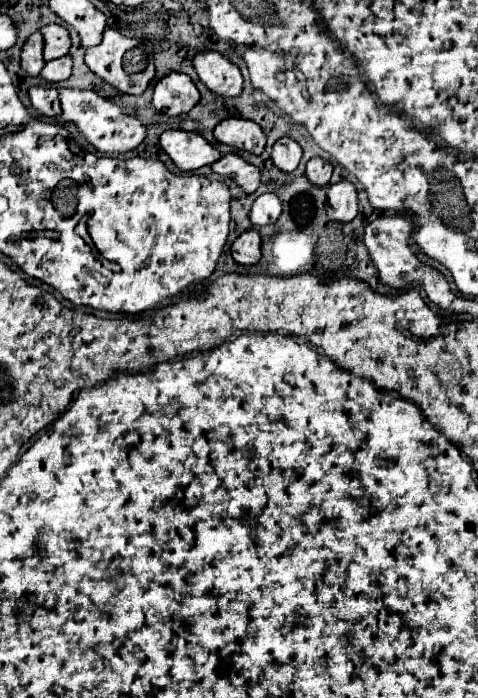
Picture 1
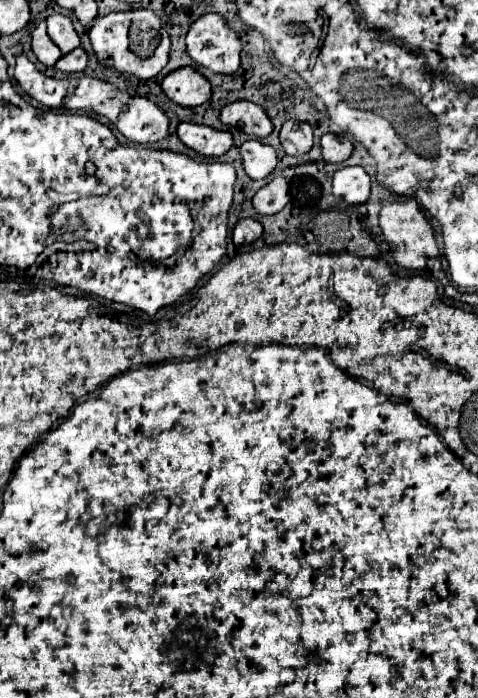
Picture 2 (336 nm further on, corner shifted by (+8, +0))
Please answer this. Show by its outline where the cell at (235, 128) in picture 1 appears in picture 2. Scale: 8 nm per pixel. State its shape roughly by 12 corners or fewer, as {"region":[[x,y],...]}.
{"region":[[236,101],[220,111],[220,121],[252,137],[272,133],[262,107]]}

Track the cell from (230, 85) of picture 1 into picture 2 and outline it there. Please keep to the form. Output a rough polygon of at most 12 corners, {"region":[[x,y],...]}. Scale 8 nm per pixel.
{"region":[[202,15],[186,35],[188,55],[232,75],[240,39],[220,15]]}

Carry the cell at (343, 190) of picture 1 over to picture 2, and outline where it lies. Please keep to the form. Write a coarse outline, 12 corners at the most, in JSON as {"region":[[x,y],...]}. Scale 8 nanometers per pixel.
{"region":[[340,167],[332,193],[348,205],[370,197],[370,177],[362,167]]}

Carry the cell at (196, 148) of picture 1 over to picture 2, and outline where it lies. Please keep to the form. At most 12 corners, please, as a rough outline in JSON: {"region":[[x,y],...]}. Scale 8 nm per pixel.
{"region":[[180,123],[178,137],[202,157],[220,157],[230,131]]}

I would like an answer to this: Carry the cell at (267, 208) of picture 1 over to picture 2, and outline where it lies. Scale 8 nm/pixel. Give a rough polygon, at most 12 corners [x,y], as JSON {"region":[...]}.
{"region":[[276,177],[252,199],[256,213],[274,215],[290,201],[288,181]]}

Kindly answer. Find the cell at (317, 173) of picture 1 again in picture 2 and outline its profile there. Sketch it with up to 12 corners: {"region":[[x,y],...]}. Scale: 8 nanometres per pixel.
{"region":[[322,135],[322,157],[330,165],[346,161],[352,141],[342,135]]}

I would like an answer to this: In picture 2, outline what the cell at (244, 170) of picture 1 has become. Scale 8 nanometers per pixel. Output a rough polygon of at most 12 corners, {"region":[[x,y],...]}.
{"region":[[256,139],[242,143],[240,157],[254,181],[270,175],[276,151]]}

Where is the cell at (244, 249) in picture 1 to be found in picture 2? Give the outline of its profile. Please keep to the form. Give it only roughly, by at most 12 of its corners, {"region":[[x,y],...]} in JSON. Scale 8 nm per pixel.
{"region":[[242,219],[232,231],[234,245],[248,245],[262,237],[256,219]]}

